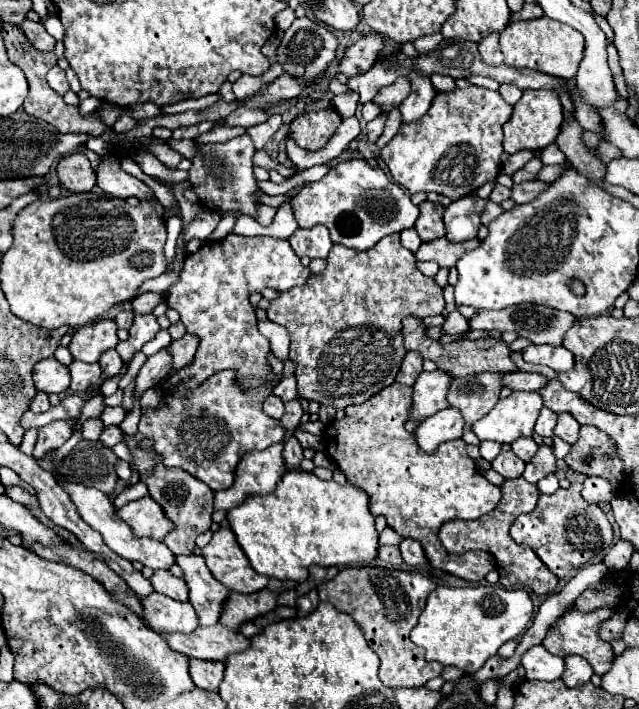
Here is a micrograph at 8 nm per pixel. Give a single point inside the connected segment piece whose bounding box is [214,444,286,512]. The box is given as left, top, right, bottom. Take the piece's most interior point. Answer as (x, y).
(258, 473)

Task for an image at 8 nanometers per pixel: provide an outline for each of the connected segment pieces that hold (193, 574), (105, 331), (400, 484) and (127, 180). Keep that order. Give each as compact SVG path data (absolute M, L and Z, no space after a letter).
M178 556L176 564L186 574L186 584L190 588L190 604L196 608L200 626L218 624L220 608L224 606L224 600L228 600L230 590L210 574L202 556Z
M98 320L84 328L78 328L68 346L74 360L98 362L100 352L106 352L108 348L116 348L118 344L116 330L118 328L114 320Z
M394 382L364 404L344 408L344 418L332 420L324 430L326 442L332 444L326 450L346 480L368 494L370 512L384 516L386 524L398 534L420 540L432 566L468 582L480 582L494 570L492 556L480 550L450 554L440 544L438 530L450 520L476 520L492 512L500 500L500 488L478 472L474 460L466 454L462 438L440 444L432 454L418 448L414 434L404 428L410 404L412 388Z
M102 156L98 168L96 168L96 176L98 176L98 186L102 192L116 196L116 198L128 198L128 196L136 196L140 200L148 200L154 206L158 206L152 190L140 182L138 178L130 176L128 172L124 172L120 168L120 162L116 156Z

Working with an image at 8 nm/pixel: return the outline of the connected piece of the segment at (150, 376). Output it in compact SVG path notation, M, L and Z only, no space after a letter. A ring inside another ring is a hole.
M162 348L154 356L150 356L136 376L136 394L142 394L144 390L156 386L170 372L170 368L172 356L168 356L168 348Z

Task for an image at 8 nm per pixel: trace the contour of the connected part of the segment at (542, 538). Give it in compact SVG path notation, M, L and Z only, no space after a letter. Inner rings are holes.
M576 482L568 490L558 488L554 494L542 494L532 514L522 514L512 522L510 536L518 544L530 546L536 556L554 572L558 578L568 576L574 568L584 566L600 552L612 546L612 526L598 504L588 504L580 496L582 484Z

